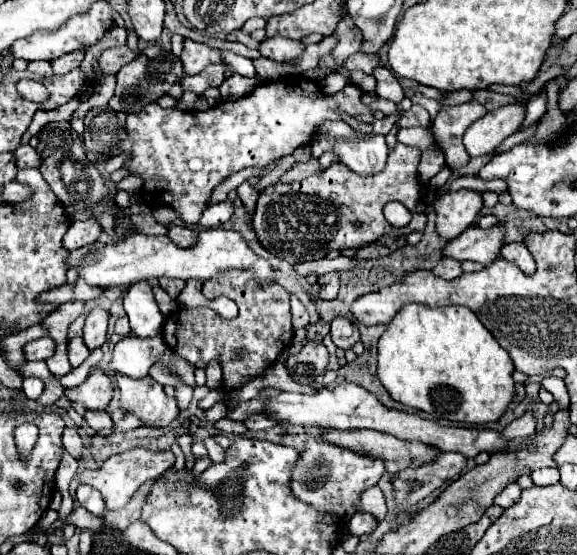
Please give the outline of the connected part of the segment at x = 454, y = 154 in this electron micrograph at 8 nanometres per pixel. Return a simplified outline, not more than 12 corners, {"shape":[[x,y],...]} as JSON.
{"shape":[[472,99],[444,105],[432,125],[446,165],[458,171],[470,159],[464,131],[486,113]]}

